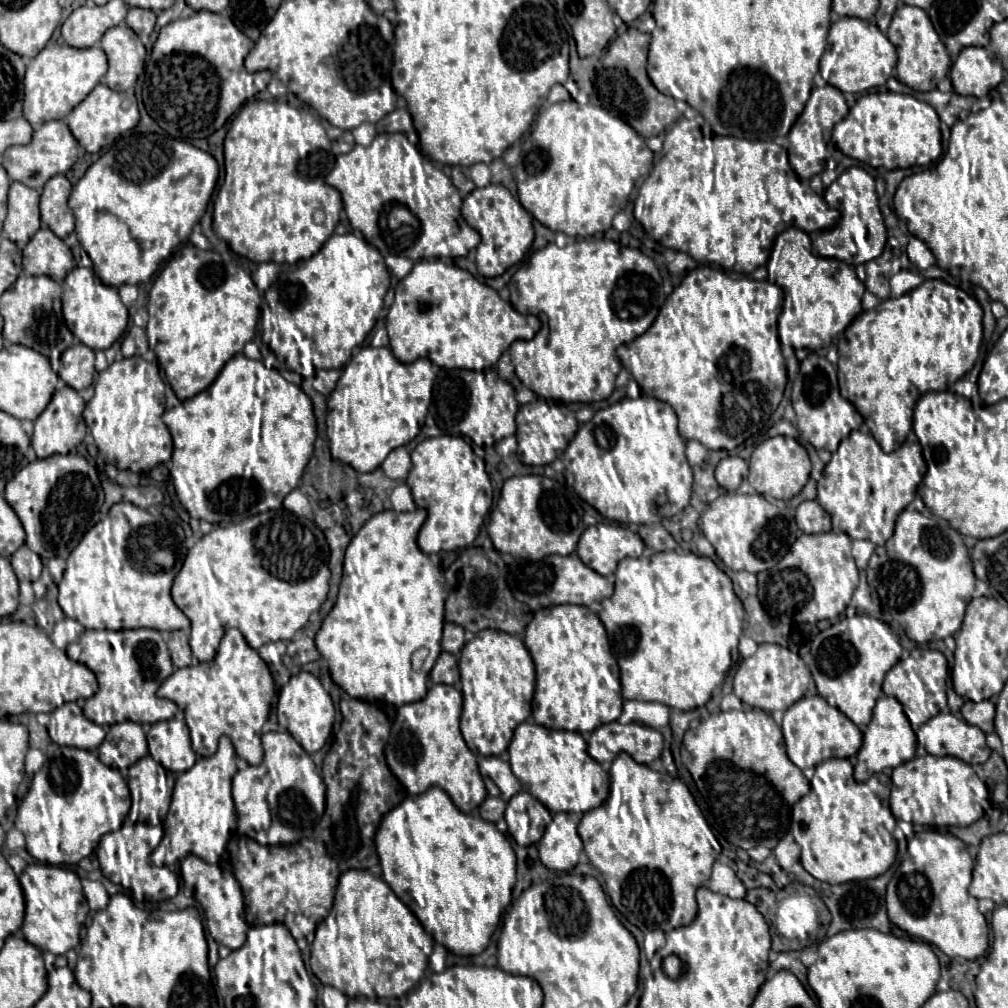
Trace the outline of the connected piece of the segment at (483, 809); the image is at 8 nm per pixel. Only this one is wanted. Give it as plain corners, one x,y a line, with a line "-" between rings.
487,796
485,802
479,806
479,814
483,820
487,822
499,822
503,818
503,812
505,812
505,800
501,798
493,798
493,796

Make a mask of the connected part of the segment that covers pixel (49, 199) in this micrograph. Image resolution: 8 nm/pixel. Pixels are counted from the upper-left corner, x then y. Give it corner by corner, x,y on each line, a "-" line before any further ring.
57,174
43,186
41,194
41,222
49,230
53,230
55,236
59,238
71,234
75,226
73,212
67,206
69,192
71,192
71,182
63,174

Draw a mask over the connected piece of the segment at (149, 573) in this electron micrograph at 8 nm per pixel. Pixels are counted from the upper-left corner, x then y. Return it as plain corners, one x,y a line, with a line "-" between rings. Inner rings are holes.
113,504
107,518
95,524
67,558
63,580
59,582
59,606
65,616
75,616
85,628
121,630
121,628
153,628
153,630
183,630
189,628
189,618
171,600
171,584
185,560
185,546
163,518
131,504

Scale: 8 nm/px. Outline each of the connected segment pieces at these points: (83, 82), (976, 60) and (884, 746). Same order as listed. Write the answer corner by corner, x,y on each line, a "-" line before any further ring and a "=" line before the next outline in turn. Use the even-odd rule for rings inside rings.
47,44
27,66
23,116
33,126
65,118
101,82
105,72
107,60
99,46
73,48
69,44
=
967,46
955,58
949,76
957,94
981,98
1003,80
1003,66
991,48
=
881,696
875,704
873,718
867,724
867,730
863,732
863,746
861,746
861,750
857,754
857,762
855,762
855,780
865,782
867,778
871,778
873,774
877,774
885,768
895,768
897,764
911,760
915,756
915,748
917,748
917,736
909,724
901,704
897,700
893,700
891,696

